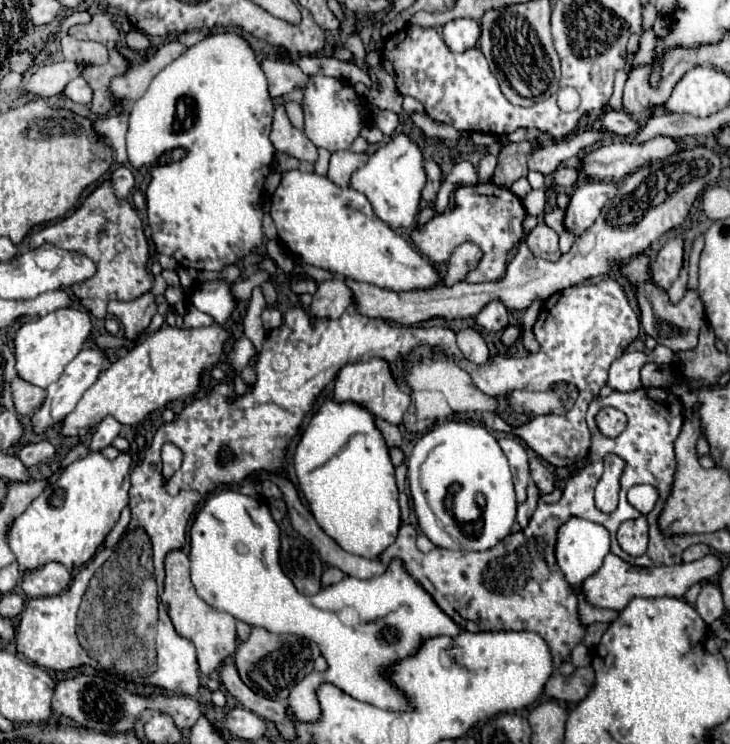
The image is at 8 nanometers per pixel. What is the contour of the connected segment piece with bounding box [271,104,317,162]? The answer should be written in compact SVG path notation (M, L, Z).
M275 106L273 114L273 126L271 126L271 142L279 152L285 152L289 156L295 156L297 160L315 162L317 160L317 148L309 142L309 138L297 130L285 112L285 106Z

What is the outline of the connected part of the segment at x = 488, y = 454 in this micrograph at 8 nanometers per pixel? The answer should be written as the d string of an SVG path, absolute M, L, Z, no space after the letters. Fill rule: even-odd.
M445 420L417 440L411 458L425 458L419 472L423 494L463 550L493 548L511 532L517 506L513 476L495 436L483 424Z

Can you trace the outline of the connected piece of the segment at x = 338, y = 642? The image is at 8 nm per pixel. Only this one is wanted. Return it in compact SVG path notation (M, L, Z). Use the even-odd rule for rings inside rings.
M222 489L207 497L203 508L195 516L195 522L191 526L189 558L191 558L191 580L193 580L197 594L209 606L213 606L221 612L229 612L231 616L247 622L249 626L261 626L273 634L297 634L297 636L309 638L319 644L321 654L325 656L329 668L325 672L305 676L305 680L301 680L289 694L289 706L293 708L297 718L301 718L303 722L317 720L319 706L317 706L315 690L317 690L319 682L333 682L335 686L345 690L349 696L353 696L361 702L369 702L379 708L409 710L405 696L397 688L393 688L389 684L389 680L383 678L383 670L389 664L397 662L397 658L413 654L413 650L417 650L417 646L425 638L431 638L437 634L455 636L461 632L461 628L433 602L433 598L429 598L429 594L425 594L425 590L421 590L421 586L417 586L417 582L413 582L413 578L409 578L409 574L405 574L405 570L401 570L401 562L391 562L385 574L371 578L371 580L359 580L359 578L345 576L341 582L321 588L311 598L299 594L295 590L293 582L279 566L279 528L277 528L275 520L271 518L269 508L265 504L261 504L261 522L257 522L257 518L260 519L257 515L257 502L249 504L251 500L258 499L243 496L236 490ZM347 606L353 606L359 612L359 618L363 622L359 622L355 626L347 626L339 620L337 612L331 612L331 610L343 610Z

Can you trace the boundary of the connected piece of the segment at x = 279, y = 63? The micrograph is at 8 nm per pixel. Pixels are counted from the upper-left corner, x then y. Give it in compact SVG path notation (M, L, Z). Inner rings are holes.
M263 60L261 62L263 72L269 80L269 94L273 98L281 98L287 92L293 92L295 88L305 88L309 76L293 62L283 60Z

